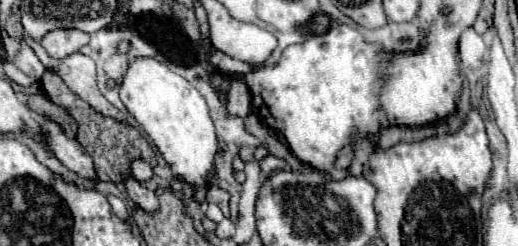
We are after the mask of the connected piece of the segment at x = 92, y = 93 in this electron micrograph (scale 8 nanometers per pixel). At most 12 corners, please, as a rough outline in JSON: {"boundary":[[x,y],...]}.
{"boundary":[[23,37],[47,69],[95,111],[125,121],[97,87],[95,61],[83,53],[53,59]]}

